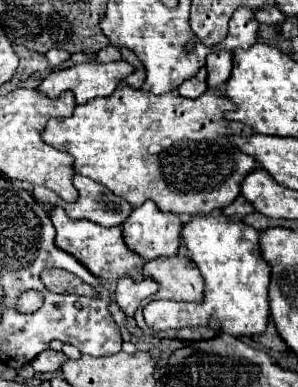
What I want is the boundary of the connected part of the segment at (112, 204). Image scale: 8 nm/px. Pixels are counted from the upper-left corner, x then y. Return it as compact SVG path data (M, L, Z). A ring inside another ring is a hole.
M79 173L75 175L73 183L79 191L79 199L75 203L63 201L55 191L47 189L45 185L37 185L33 195L39 203L51 203L63 207L65 213L73 219L85 219L103 227L123 225L125 219L131 215L133 211L131 203L125 201L123 197L113 195L105 185L89 177L83 177Z

